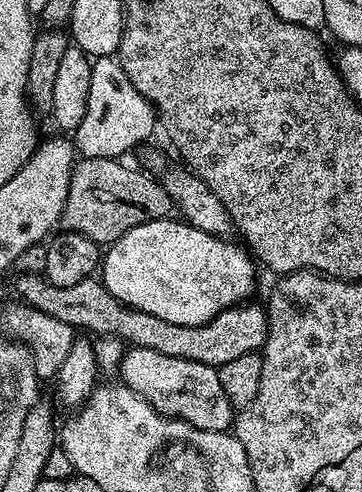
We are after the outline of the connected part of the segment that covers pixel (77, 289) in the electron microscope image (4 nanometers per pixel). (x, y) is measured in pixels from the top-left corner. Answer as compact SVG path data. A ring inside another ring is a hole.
M43 274L24 275L16 283L16 291L29 307L58 321L66 321L66 325L74 329L81 327L84 331L93 331L96 337L119 339L125 345L154 349L154 353L166 353L166 357L182 357L217 369L226 365L226 361L242 357L242 353L259 352L268 336L267 310L253 301L237 303L200 325L174 325L174 321L162 321L162 317L153 317L118 301L96 277L59 287L48 282Z

